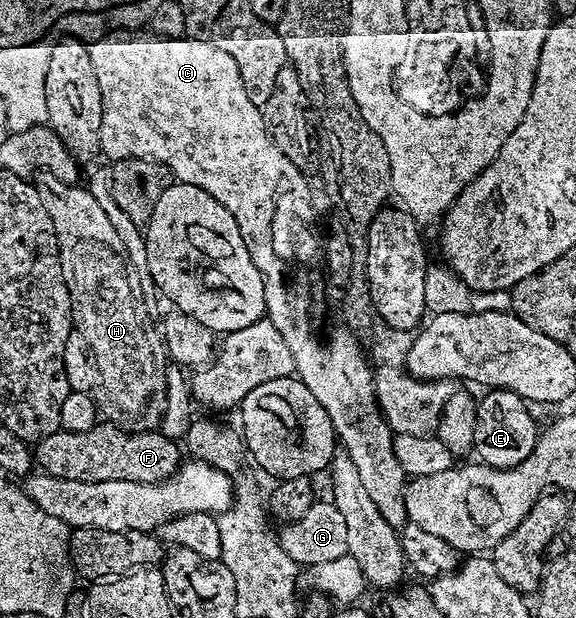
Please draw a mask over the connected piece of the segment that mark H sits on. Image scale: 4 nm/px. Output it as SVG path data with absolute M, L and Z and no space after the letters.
M43 173L38 176L39 196L53 221L53 229L59 246L61 273L71 298L71 318L74 330L91 350L91 362L97 372L97 379L107 390L107 399L119 410L122 422L131 429L155 429L160 426L160 418L165 411L165 396L169 373L163 368L165 344L158 326L151 324L147 316L147 303L139 278L129 261L125 241L117 237L113 221L109 221L105 209L97 202L97 197L86 186L72 185L57 181L57 177Z

